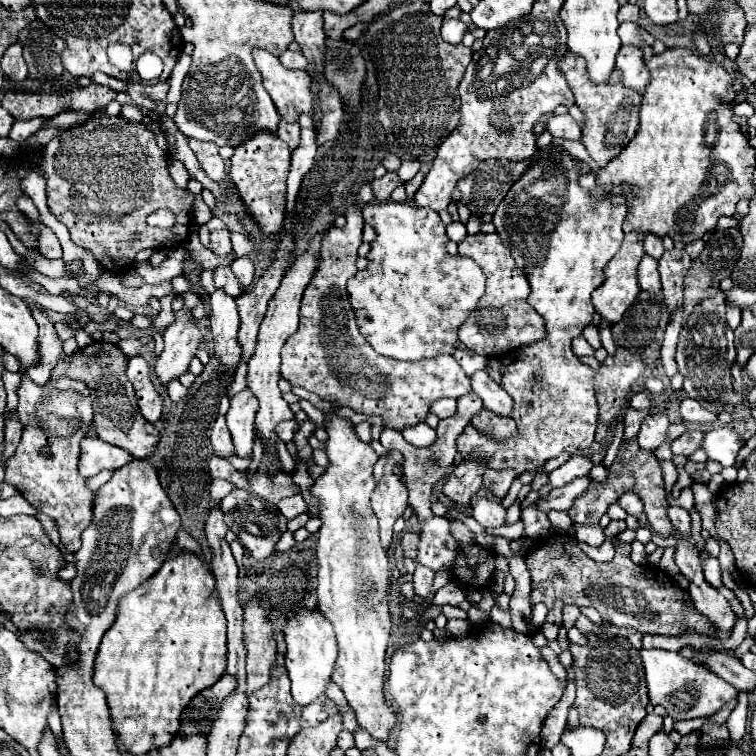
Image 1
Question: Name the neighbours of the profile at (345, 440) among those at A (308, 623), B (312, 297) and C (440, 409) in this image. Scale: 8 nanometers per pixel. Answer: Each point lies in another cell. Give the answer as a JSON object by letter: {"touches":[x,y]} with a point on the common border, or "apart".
{"A":{"touches":[335,640]},"B":{"touches":[337,402]},"C":"apart"}

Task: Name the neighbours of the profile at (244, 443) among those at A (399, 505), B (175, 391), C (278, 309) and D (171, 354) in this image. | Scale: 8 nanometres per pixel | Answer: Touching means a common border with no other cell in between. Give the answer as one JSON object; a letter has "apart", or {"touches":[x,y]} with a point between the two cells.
{"A":"apart","B":"apart","C":{"touches":[256,410]},"D":"apart"}

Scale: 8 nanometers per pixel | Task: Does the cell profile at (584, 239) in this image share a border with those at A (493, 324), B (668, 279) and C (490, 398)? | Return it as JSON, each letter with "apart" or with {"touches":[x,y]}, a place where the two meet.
{"A":{"touches":[528,294]},"B":"apart","C":{"touches":[511,396]}}

